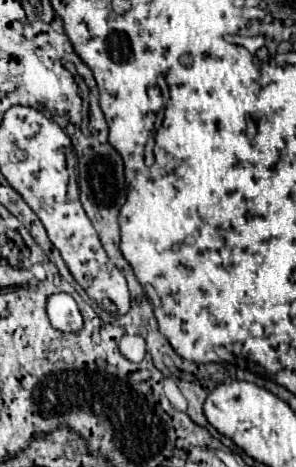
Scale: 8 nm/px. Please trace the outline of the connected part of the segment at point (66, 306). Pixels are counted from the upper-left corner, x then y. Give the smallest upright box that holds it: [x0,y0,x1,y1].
[46,292,84,334]

